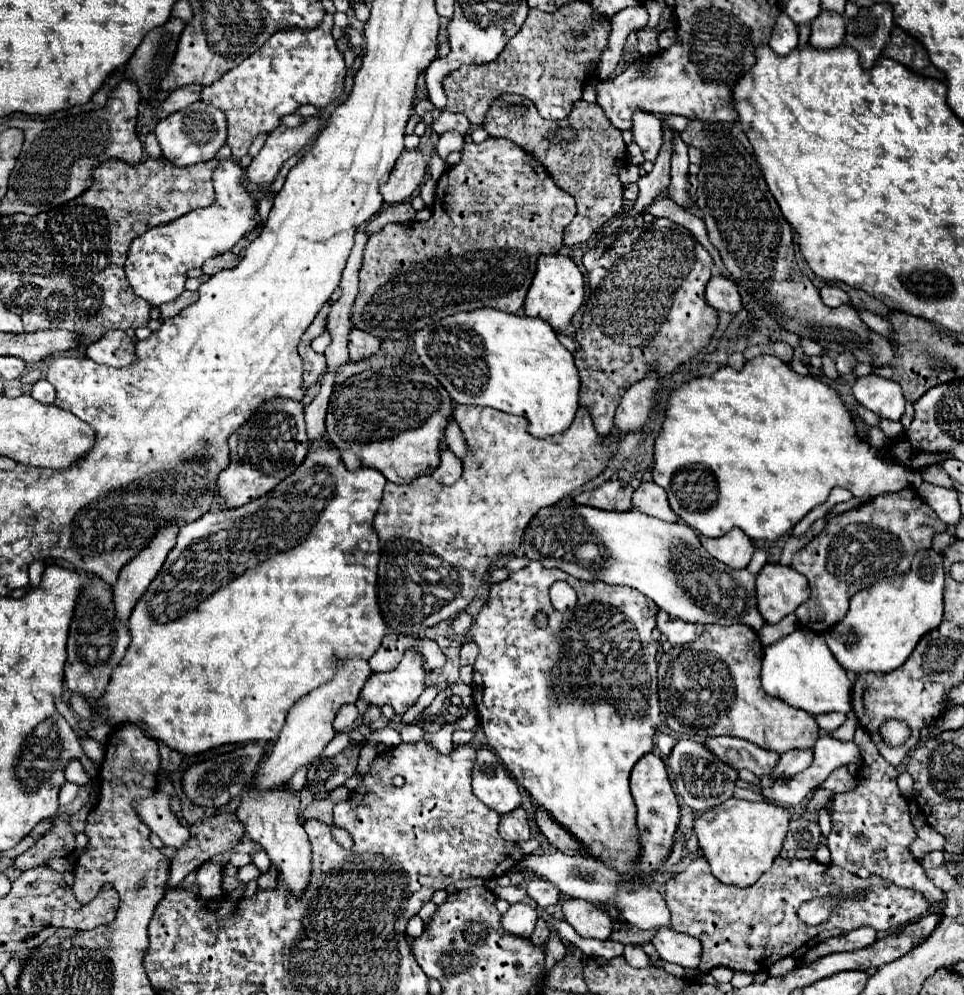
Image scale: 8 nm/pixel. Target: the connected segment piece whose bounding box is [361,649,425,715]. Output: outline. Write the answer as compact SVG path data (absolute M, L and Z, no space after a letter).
M405 651L401 663L389 673L373 673L365 683L361 697L371 705L391 705L397 715L413 707L425 691L423 659L417 651Z

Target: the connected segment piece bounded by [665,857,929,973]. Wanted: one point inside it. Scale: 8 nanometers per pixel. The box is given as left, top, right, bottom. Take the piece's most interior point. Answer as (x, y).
(749, 929)

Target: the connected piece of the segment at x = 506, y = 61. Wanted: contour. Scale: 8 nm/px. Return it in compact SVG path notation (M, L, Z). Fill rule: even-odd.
M573 1L553 15L531 9L521 31L509 41L509 47L493 61L483 67L459 67L443 79L447 95L445 111L463 113L471 125L483 125L487 105L499 95L517 93L527 97L537 107L539 115L549 121L565 119L573 103L581 99L581 89L591 71L597 67L601 51L607 47L611 21L595 21L589 3Z

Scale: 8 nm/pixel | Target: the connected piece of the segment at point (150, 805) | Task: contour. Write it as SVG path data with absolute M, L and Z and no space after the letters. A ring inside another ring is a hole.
M155 791L147 799L133 801L133 809L139 819L161 837L161 841L169 847L179 849L189 839L189 829L183 827L175 813L171 811L171 795L163 791Z

